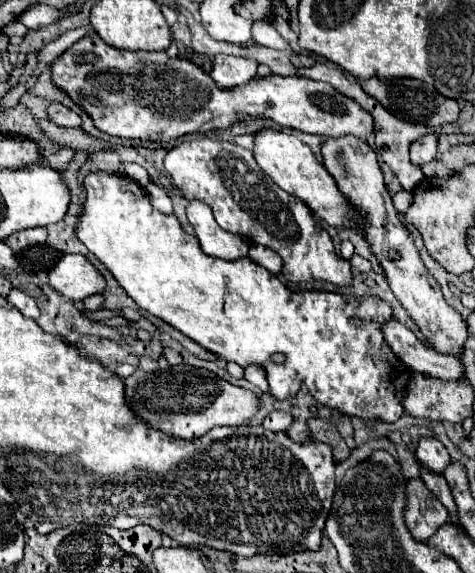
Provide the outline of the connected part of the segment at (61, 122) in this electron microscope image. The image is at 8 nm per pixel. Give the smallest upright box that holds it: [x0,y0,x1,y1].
[46,102,80,128]

